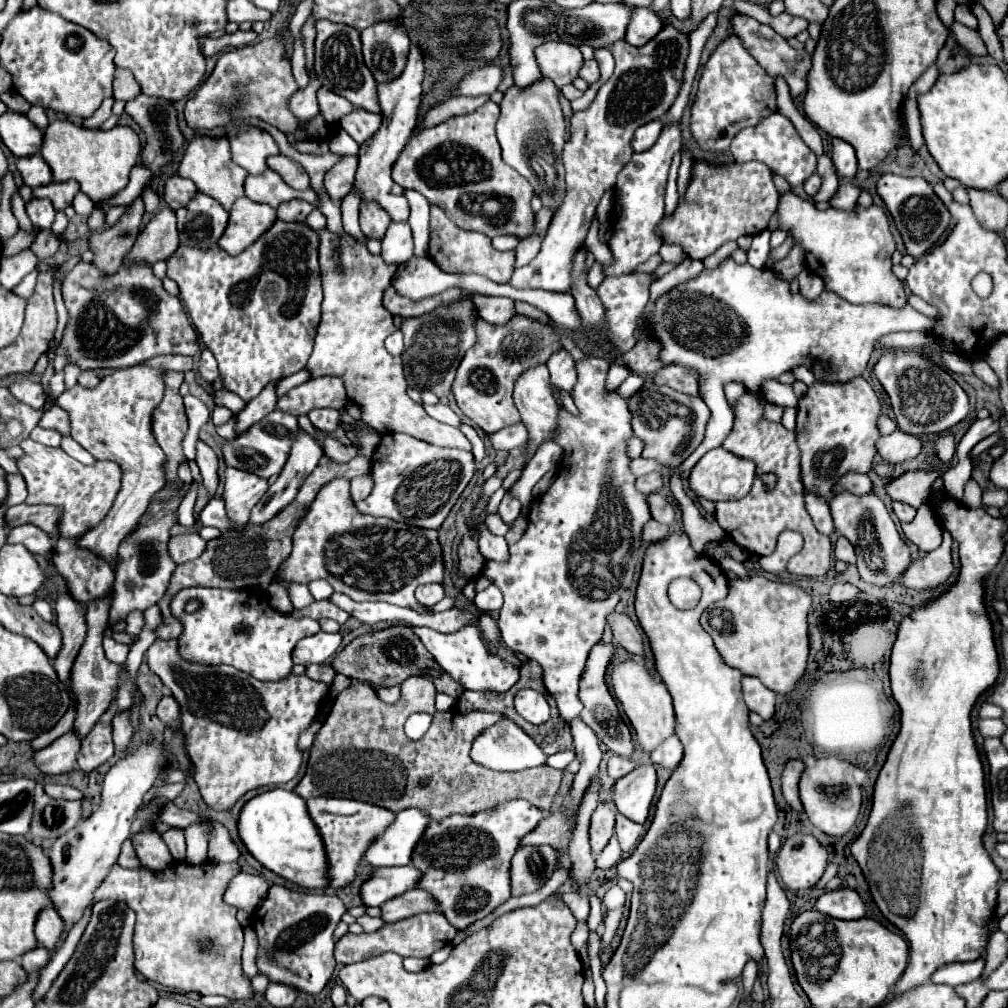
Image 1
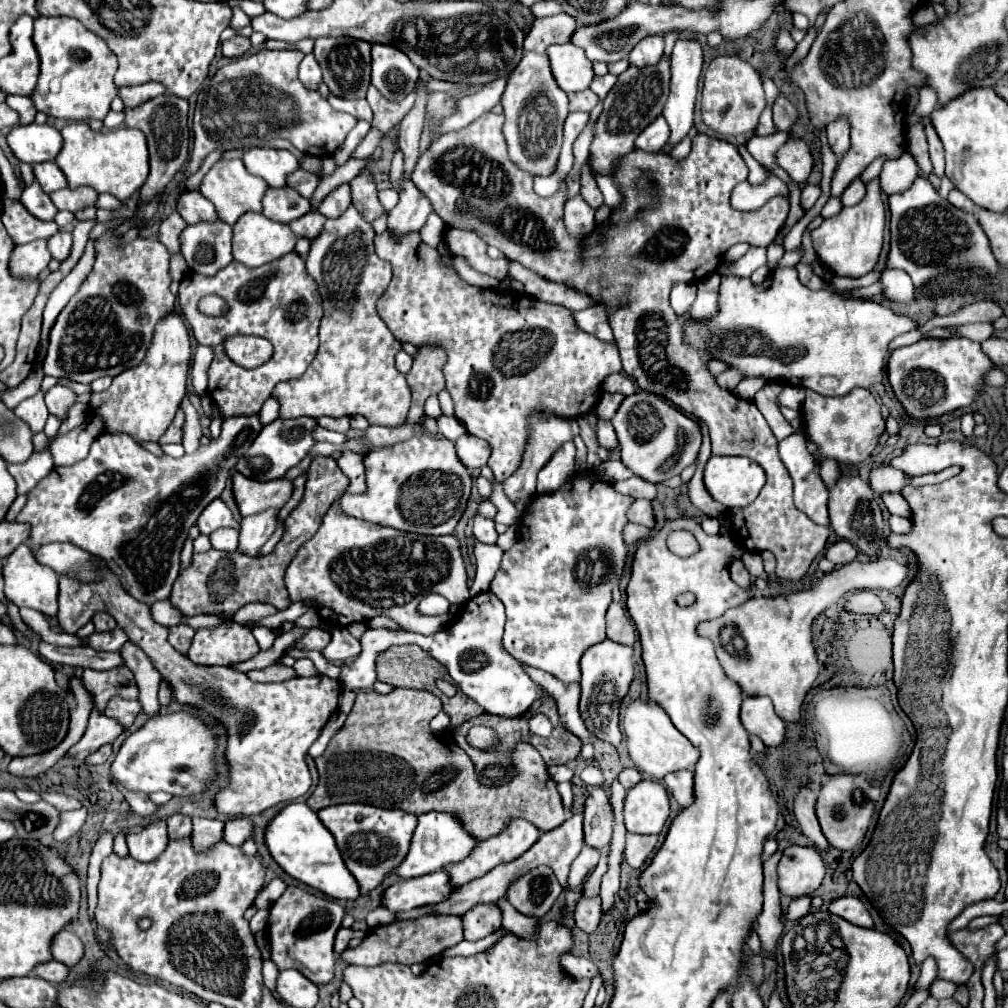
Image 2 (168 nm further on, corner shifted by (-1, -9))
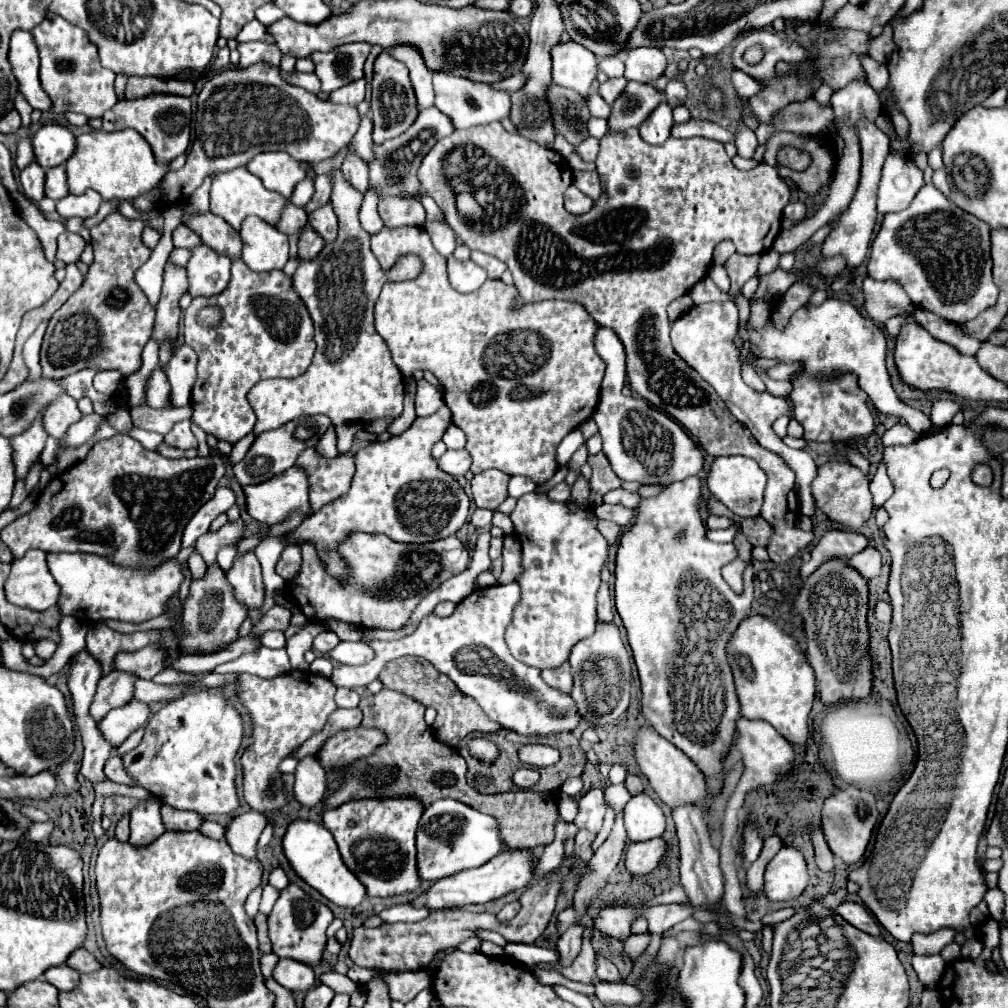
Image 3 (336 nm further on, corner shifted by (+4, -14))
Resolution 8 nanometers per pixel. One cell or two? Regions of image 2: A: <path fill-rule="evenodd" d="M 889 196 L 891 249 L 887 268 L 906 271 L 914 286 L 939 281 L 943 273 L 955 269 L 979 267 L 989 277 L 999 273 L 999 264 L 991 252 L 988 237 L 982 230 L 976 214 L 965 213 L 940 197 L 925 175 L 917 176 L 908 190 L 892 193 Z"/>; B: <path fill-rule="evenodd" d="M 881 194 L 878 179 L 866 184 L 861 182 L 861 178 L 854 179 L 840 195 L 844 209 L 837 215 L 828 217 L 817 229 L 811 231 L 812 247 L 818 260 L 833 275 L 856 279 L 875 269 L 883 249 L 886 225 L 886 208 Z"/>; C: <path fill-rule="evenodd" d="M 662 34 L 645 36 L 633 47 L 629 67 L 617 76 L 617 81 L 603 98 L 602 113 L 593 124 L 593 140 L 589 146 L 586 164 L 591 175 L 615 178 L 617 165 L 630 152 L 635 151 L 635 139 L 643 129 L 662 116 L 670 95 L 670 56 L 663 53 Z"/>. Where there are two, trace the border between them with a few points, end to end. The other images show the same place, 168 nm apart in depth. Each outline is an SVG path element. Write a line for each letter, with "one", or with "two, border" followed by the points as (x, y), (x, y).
A: one
B: two, border (866, 184), (863, 198), (857, 204), (844, 207)
C: two, border (663, 53), (654, 64), (646, 66), (630, 64)

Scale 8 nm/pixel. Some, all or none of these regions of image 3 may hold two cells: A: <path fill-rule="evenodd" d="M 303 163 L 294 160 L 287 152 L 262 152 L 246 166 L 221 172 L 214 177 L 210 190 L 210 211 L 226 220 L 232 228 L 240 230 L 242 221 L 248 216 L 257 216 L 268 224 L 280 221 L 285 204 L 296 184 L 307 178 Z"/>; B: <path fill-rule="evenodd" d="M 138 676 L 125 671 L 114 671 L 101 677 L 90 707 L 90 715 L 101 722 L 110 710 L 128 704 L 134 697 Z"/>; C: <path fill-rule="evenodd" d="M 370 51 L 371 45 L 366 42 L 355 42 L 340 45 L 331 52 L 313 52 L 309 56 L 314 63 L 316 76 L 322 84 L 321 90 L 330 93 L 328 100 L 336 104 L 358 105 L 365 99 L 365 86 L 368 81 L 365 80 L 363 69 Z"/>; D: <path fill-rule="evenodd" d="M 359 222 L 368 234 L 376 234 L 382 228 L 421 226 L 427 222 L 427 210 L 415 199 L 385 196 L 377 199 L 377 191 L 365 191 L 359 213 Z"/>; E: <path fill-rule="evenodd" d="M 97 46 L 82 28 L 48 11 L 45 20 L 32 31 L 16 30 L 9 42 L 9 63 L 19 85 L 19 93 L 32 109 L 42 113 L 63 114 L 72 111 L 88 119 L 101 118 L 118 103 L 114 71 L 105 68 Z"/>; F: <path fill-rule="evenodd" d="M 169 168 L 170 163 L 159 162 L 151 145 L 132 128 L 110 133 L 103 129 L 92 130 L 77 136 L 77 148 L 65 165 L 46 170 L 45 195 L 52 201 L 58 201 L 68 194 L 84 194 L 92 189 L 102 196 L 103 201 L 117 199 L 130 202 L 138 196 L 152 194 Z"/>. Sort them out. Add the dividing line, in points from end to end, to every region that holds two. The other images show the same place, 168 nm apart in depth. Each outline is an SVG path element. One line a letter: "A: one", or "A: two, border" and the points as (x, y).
A: two, border (246, 167), (268, 189), (276, 191), (288, 199)
B: one
C: two, border (364, 77), (353, 79), (330, 93)
D: two, border (379, 199), (376, 209), (385, 226)
E: two, border (31, 31), (38, 50), (38, 79), (41, 88), (51, 100), (51, 110)
F: two, border (65, 165), (67, 186), (71, 192)

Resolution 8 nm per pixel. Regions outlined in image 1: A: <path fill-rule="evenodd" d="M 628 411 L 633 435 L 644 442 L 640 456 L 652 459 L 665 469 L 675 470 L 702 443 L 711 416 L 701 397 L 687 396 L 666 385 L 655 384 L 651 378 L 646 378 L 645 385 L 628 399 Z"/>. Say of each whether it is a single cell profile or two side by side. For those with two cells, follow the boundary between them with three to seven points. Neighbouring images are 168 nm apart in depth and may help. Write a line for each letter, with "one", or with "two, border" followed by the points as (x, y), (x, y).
A: one

